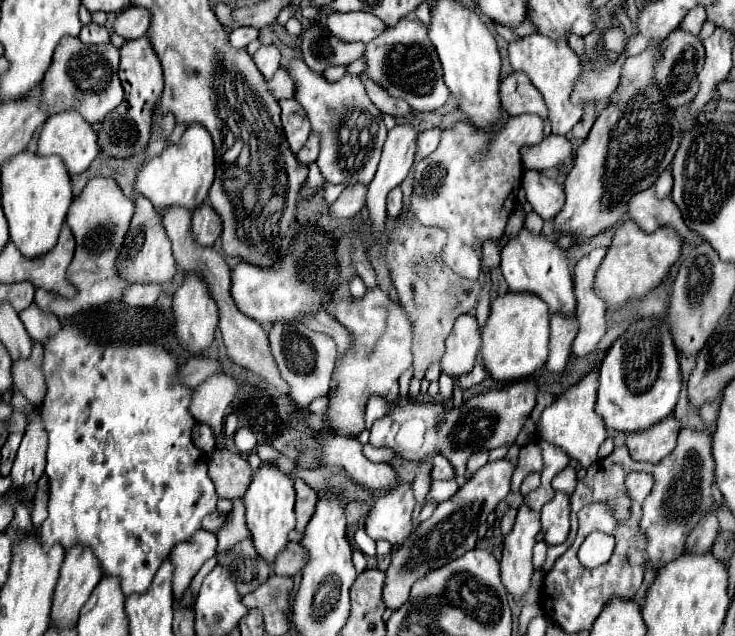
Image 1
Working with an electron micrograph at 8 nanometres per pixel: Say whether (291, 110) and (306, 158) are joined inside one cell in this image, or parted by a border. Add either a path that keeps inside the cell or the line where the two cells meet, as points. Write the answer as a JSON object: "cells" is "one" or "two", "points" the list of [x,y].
{"cells":"two","points":[[296,155],[302,149],[302,146],[304,146],[306,140],[308,140],[308,136],[311,134],[311,132]]}

